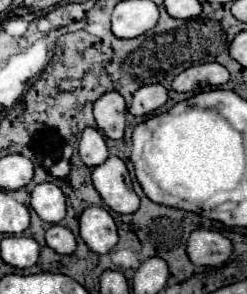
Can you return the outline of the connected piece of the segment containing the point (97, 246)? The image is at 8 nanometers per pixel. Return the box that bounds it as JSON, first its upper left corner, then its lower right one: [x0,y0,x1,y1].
[80,207,118,253]

